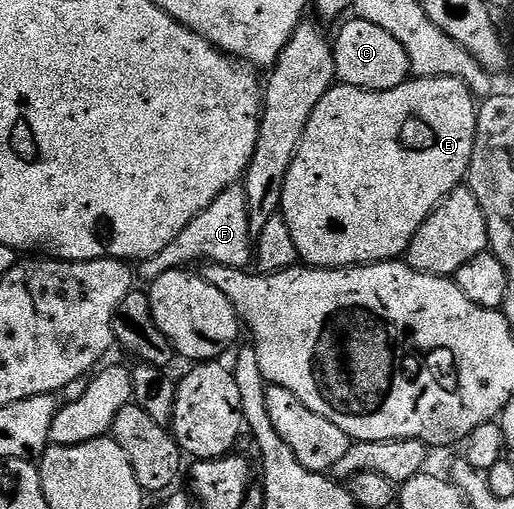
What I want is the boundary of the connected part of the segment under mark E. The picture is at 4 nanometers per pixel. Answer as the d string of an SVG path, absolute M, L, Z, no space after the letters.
M451 77L438 79L410 78L403 85L386 91L364 91L358 87L334 85L331 90L315 105L315 113L311 113L311 121L307 121L307 129L303 133L303 141L299 141L299 149L291 161L291 169L287 173L287 181L283 185L280 214L284 215L291 229L291 237L295 237L295 249L300 262L318 269L336 269L352 267L382 261L397 261L408 252L413 235L427 221L427 217L457 187L466 182L469 173L469 162L475 145L475 129L477 128L478 100L469 86Z

